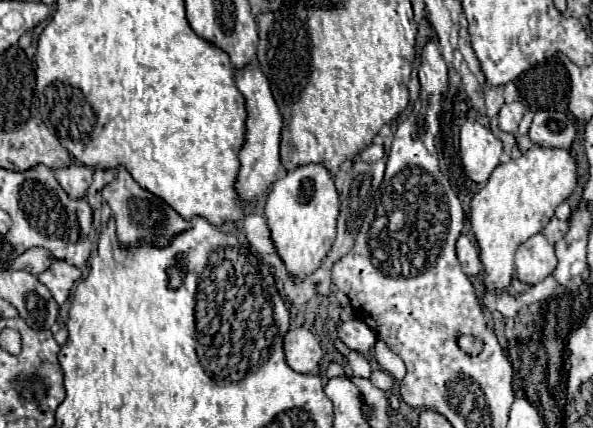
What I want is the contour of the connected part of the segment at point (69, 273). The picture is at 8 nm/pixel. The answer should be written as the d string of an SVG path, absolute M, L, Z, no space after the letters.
M55 260L49 270L39 274L39 280L51 290L57 304L63 304L71 292L71 286L81 280L81 270L67 264L65 260Z

